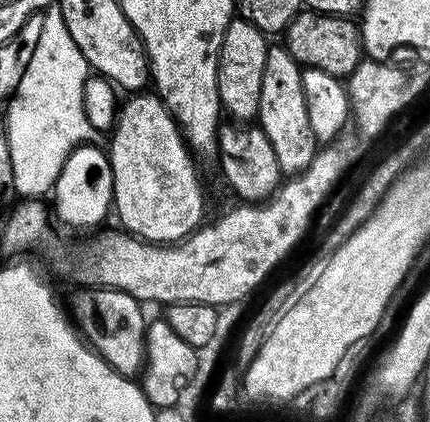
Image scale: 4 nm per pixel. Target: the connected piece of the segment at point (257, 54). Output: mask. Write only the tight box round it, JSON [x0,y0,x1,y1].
[217,18,269,122]

